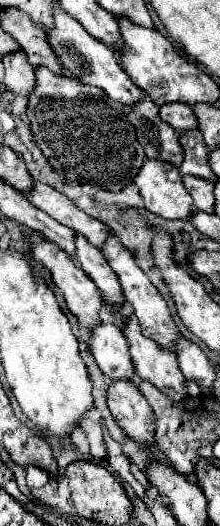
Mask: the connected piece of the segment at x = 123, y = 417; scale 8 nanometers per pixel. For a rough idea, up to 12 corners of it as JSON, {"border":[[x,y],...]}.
{"border":[[112,381],[108,409],[128,437],[154,443],[154,415],[134,383]]}

